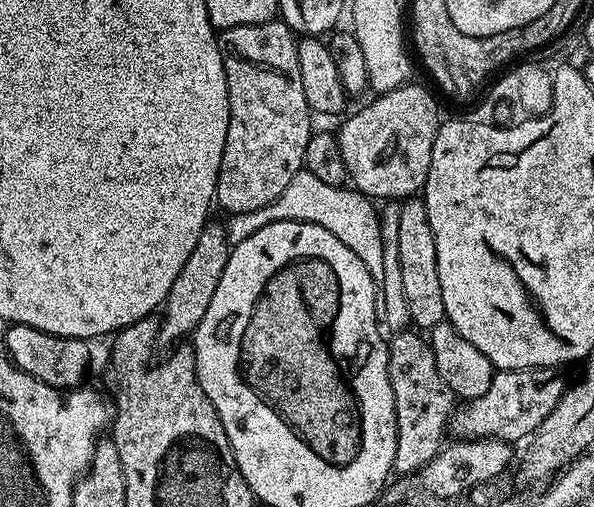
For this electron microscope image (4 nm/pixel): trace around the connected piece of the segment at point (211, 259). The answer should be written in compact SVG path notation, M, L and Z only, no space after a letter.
M205 223L202 232L199 234L198 242L194 246L194 252L190 252L190 257L186 264L178 272L178 277L174 280L173 287L170 288L167 300L163 307L164 318L161 317L157 329L157 343L175 345L181 341L186 334L191 335L206 314L206 309L210 306L210 299L214 296L214 291L218 288L218 281L222 278L222 272L226 268L226 261L231 254L231 247L227 236L227 229L223 223Z

